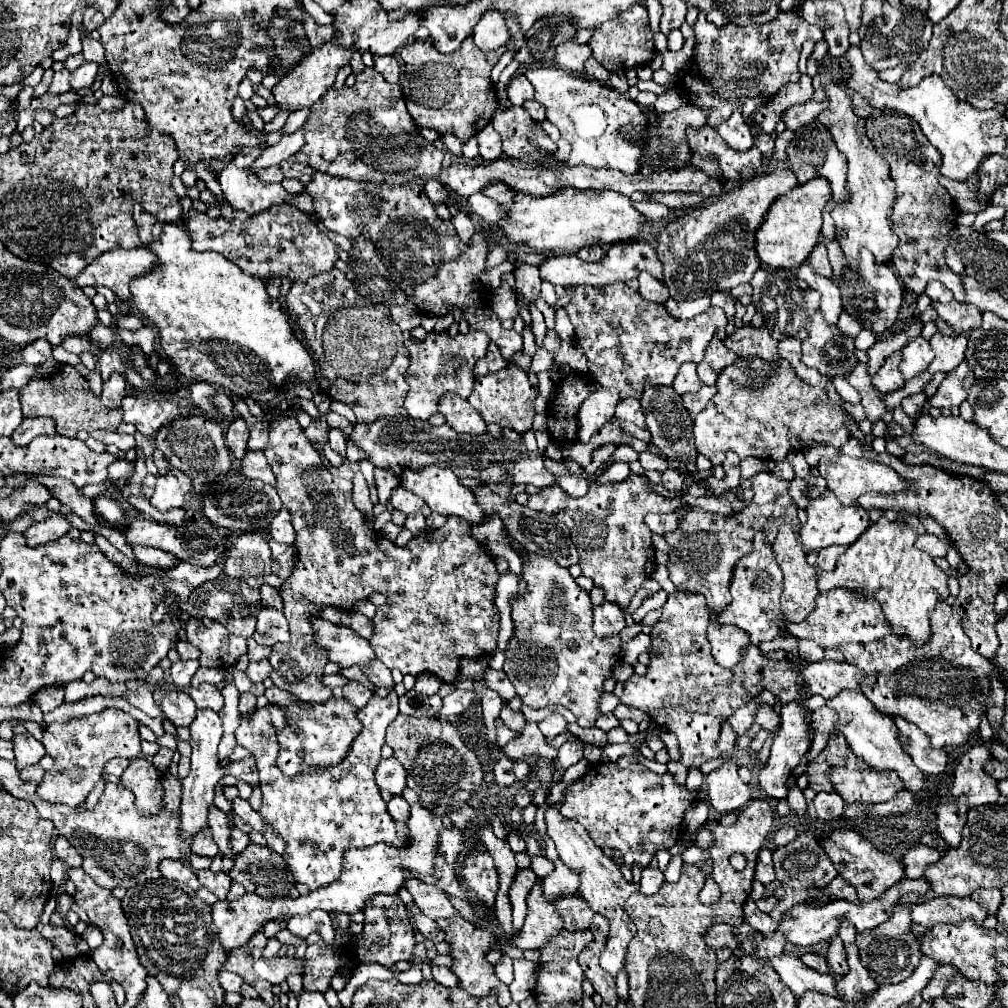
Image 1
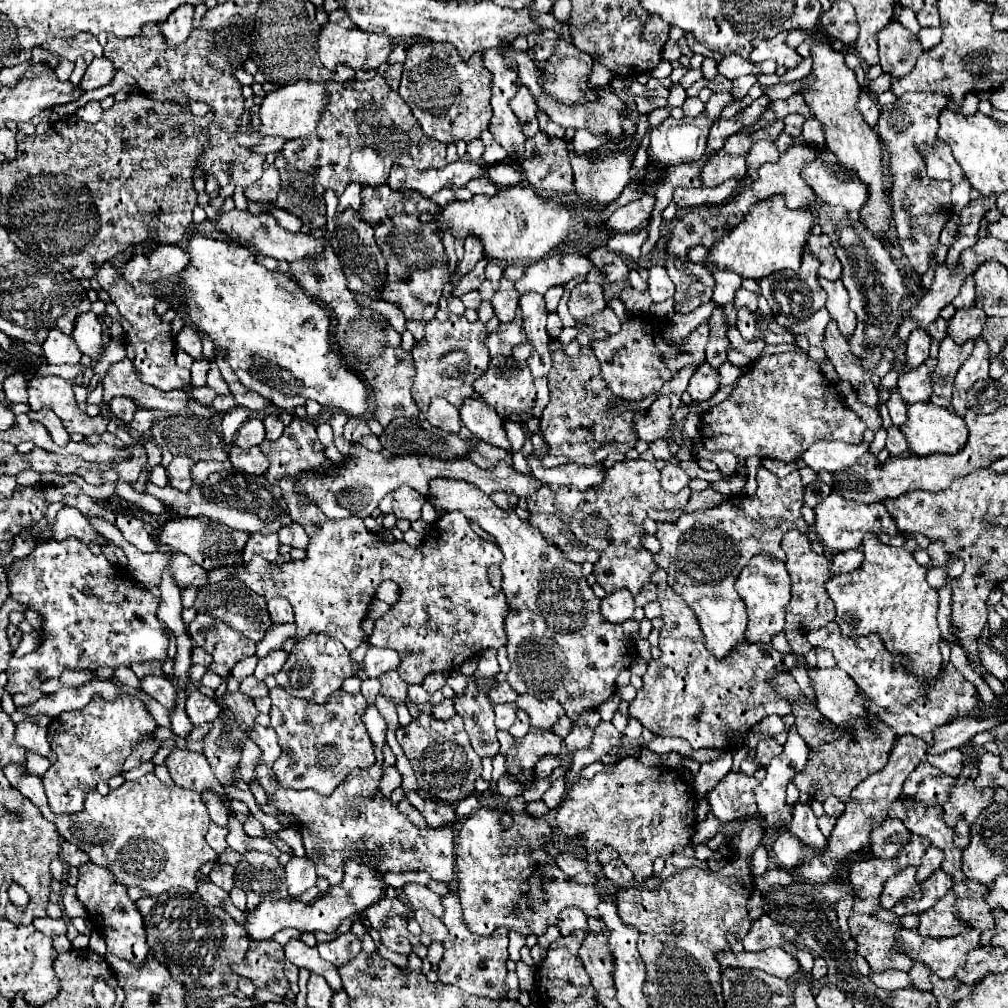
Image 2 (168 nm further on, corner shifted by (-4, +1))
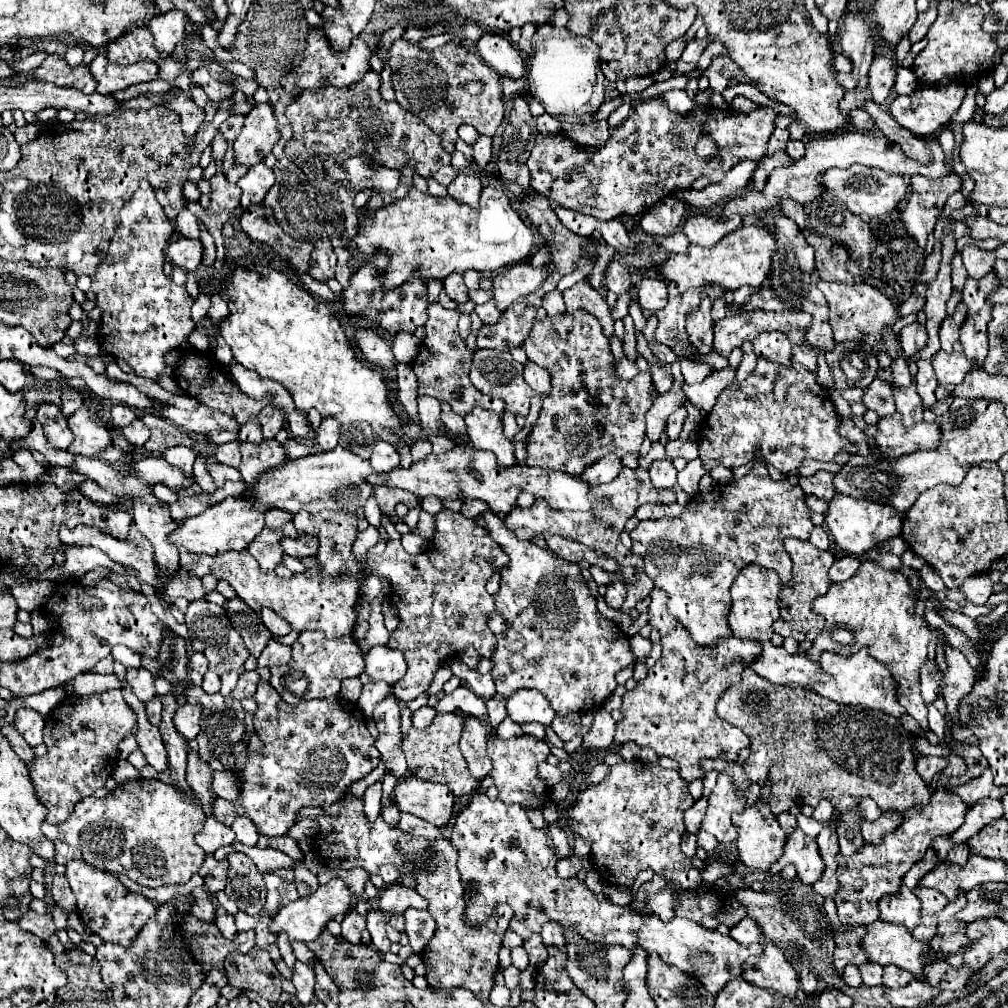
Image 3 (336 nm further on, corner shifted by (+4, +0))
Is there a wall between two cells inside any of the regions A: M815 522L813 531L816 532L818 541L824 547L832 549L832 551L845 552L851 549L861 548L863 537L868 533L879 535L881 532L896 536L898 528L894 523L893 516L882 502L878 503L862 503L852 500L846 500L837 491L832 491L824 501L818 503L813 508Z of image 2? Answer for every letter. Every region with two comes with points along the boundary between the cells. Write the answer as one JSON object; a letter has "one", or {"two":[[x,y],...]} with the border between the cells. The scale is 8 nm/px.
{"A":"one"}

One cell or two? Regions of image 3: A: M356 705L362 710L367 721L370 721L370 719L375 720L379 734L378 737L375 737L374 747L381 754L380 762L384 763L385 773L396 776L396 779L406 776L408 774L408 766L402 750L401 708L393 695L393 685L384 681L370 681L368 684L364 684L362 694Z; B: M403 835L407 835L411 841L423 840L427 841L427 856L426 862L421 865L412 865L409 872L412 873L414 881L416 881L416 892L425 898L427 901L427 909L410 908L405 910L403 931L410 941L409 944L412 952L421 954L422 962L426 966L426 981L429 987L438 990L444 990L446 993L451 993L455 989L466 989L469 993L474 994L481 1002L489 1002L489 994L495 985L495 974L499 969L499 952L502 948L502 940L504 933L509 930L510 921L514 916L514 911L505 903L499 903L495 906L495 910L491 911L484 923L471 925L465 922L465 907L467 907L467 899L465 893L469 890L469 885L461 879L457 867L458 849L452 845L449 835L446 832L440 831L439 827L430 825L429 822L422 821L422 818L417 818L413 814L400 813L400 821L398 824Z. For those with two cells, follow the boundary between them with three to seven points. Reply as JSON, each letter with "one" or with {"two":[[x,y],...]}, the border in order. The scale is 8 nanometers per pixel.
{"A":{"two":[[392,695],[382,699],[373,708],[373,718]]},"B":{"two":[[427,908],[427,911],[434,920],[434,931],[421,950],[421,953]]}}

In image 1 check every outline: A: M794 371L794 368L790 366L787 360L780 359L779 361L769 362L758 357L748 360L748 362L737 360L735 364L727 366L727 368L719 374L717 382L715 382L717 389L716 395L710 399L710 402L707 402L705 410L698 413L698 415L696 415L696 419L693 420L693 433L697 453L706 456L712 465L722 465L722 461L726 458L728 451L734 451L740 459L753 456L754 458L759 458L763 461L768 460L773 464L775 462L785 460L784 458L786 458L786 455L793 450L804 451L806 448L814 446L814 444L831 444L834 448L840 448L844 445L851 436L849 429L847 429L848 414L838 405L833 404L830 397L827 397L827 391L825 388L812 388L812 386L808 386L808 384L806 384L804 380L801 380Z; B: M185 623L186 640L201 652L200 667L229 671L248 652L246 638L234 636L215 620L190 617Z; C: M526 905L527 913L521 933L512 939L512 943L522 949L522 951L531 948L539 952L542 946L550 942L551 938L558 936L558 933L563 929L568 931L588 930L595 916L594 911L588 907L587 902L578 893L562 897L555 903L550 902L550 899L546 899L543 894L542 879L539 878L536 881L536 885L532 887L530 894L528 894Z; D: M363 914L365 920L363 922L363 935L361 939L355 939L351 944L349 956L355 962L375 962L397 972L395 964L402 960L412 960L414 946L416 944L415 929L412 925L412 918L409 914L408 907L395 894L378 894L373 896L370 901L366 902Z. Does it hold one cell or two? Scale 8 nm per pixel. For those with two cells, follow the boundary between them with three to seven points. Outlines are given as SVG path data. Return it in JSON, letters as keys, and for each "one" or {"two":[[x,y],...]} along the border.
{"A":"one","B":"one","C":{"two":[[555,903],[554,909],[562,919],[563,928]]},"D":"one"}

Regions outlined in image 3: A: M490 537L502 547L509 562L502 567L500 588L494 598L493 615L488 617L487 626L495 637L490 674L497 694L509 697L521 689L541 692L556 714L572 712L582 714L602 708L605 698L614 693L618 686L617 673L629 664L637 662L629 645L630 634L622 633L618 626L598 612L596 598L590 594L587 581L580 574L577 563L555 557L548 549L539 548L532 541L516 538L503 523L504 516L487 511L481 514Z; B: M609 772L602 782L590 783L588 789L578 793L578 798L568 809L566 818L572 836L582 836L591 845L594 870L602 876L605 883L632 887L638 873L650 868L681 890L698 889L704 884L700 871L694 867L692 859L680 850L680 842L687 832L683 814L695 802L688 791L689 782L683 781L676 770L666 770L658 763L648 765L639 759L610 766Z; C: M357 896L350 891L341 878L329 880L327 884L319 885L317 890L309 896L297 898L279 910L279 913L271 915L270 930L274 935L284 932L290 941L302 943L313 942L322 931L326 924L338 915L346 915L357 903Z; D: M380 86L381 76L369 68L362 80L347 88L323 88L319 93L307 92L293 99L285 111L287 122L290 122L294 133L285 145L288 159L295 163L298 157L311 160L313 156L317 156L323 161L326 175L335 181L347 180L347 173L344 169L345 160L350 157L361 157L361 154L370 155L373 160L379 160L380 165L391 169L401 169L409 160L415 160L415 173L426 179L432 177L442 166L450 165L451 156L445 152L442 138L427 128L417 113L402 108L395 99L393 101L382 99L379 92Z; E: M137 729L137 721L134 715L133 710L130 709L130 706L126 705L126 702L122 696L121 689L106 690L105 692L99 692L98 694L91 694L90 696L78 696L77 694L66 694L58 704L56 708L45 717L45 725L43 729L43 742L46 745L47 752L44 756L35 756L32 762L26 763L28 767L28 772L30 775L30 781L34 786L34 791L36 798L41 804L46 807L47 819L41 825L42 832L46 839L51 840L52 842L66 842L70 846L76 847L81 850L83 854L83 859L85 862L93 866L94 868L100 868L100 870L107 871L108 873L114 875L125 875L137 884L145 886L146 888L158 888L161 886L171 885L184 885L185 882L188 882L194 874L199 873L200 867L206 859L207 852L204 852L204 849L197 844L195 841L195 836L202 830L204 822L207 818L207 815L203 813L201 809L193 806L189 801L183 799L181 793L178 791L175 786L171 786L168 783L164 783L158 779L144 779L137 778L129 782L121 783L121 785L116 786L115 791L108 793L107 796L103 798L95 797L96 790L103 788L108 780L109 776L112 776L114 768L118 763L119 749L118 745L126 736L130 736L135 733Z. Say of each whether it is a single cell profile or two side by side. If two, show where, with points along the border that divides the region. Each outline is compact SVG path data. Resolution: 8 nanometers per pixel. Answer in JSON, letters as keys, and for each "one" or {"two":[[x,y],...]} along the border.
{"A":"one","B":"one","C":"one","D":"one","E":{"two":[[93,795],[84,797],[79,801],[61,823],[52,824],[45,820]]}}

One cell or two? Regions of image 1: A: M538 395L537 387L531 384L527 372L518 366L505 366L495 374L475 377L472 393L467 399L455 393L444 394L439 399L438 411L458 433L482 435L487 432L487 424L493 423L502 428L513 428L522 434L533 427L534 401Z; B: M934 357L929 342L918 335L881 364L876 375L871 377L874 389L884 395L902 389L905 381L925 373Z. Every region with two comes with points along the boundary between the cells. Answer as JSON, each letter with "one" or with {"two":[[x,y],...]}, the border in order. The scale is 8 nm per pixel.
{"A":{"two":[[467,398],[467,401],[487,423]]},"B":{"two":[[899,350],[901,356],[898,365],[899,372],[905,380]]}}

